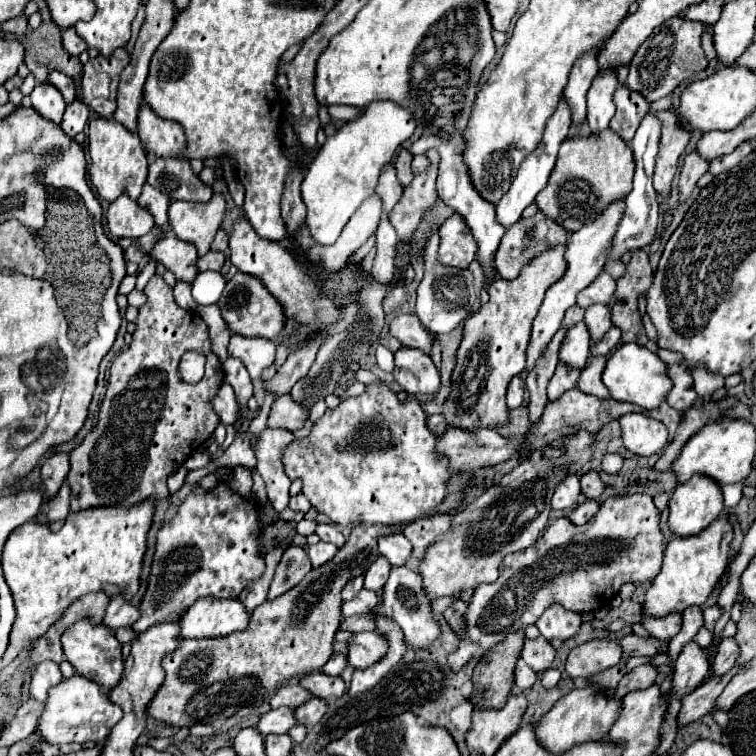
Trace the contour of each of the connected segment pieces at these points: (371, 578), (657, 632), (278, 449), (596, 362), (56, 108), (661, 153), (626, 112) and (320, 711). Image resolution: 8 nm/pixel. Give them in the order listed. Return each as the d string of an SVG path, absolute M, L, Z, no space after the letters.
M378 557L372 565L370 565L370 569L366 571L366 581L364 581L364 589L370 589L370 591L380 591L382 587L384 587L384 583L386 583L386 579L388 579L388 575L390 575L390 563L386 563L386 559L384 557Z
M672 613L672 615L666 615L666 617L662 617L662 619L644 617L644 619L642 619L642 625L644 625L644 629L646 629L654 639L670 641L670 639L680 631L682 615L680 615L680 613Z
M266 429L262 431L256 447L256 457L258 457L256 471L262 475L268 489L268 499L276 511L288 507L288 499L290 499L288 495L290 479L282 471L282 463L280 463L280 455L290 441L294 441L294 435L290 431Z
M606 357L602 359L588 359L588 365L582 369L582 375L578 379L578 389L582 393L594 395L594 397L610 397L606 391L606 385L602 383L602 367L606 363Z
M40 83L36 85L36 89L32 91L32 107L46 119L54 121L54 123L60 123L62 121L62 115L64 115L64 109L66 109L66 103L62 99L62 93L50 85L50 83Z
M674 109L660 111L658 119L662 123L662 131L660 131L660 149L656 155L656 169L654 169L654 189L658 195L668 197L672 191L672 179L678 167L678 157L686 149L690 133L678 127L674 119Z
M618 87L616 95L614 95L614 103L616 103L616 113L608 127L618 137L622 137L626 143L630 143L634 139L634 133L636 133L640 121L646 115L648 101L642 95L638 95L636 91L632 91L630 87Z
M310 697L306 703L302 703L300 707L294 709L294 717L296 717L298 723L302 723L306 727L312 727L312 725L316 725L324 717L326 709L328 709L328 705L326 705L324 699Z

